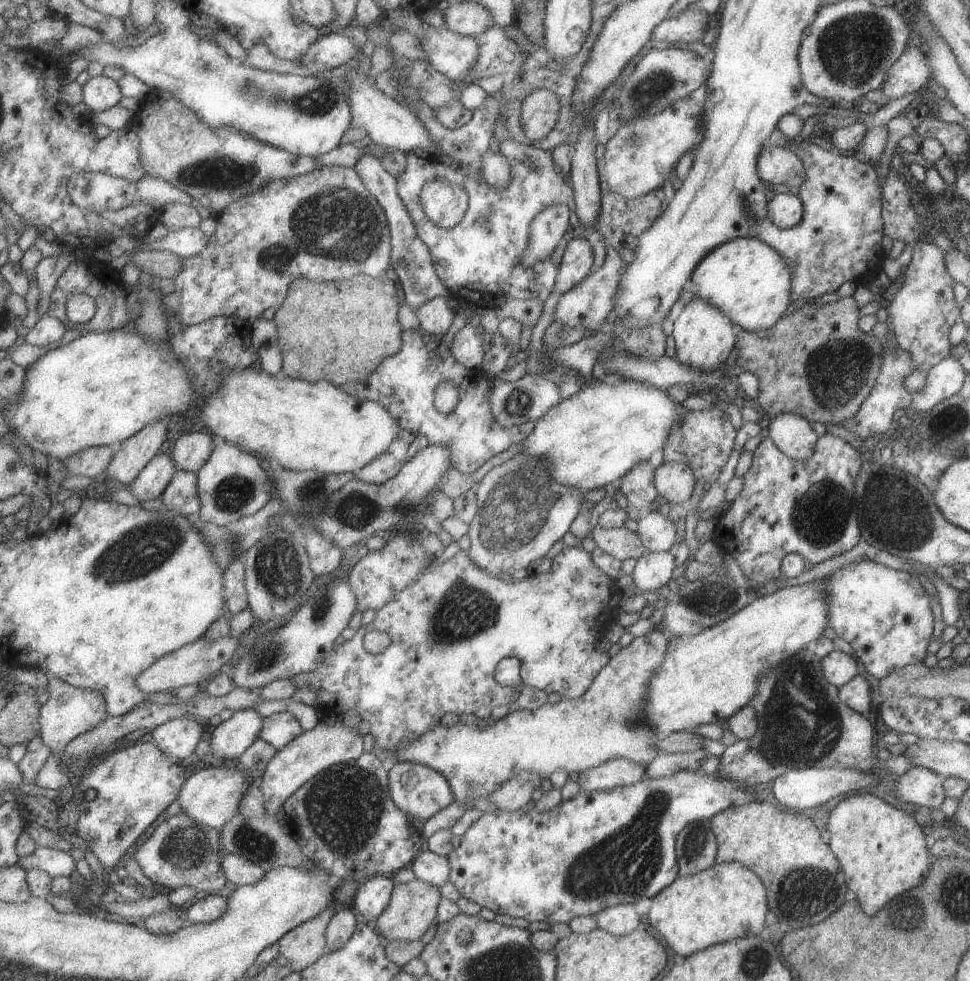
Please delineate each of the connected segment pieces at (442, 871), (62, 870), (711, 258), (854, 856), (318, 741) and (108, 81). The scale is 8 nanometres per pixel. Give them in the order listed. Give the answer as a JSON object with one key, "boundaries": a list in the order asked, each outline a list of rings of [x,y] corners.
{"boundaries":[[[[426,849],[412,865],[417,879],[442,887],[451,880],[453,867],[448,857]]],[[[38,847],[30,857],[22,858],[21,863],[28,871],[41,869],[48,872],[53,879],[57,877],[72,878],[79,869],[79,862],[70,852],[51,847]]],[[[751,237],[736,238],[712,250],[698,264],[692,280],[700,287],[695,296],[712,303],[746,331],[774,327],[793,300],[793,271],[783,255]]],[[[855,794],[836,804],[828,816],[830,849],[838,858],[852,897],[868,916],[878,913],[892,898],[918,887],[927,878],[933,858],[922,828],[912,815],[872,794]]],[[[342,719],[335,724],[322,722],[312,731],[306,731],[294,743],[286,746],[272,760],[267,772],[259,776],[259,783],[265,795],[266,807],[270,813],[277,814],[284,810],[288,800],[294,797],[310,780],[324,770],[334,766],[358,761],[367,752],[364,750],[364,739],[358,729],[348,728]]],[[[101,75],[85,84],[85,102],[94,112],[114,109],[124,98],[121,84],[115,79]]]]}

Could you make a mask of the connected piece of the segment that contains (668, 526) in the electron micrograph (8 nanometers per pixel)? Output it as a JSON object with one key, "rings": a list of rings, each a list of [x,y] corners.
{"rings":[[[655,509],[643,513],[636,522],[637,534],[641,536],[641,542],[648,552],[669,551],[676,543],[676,526],[668,516],[660,514]]]}

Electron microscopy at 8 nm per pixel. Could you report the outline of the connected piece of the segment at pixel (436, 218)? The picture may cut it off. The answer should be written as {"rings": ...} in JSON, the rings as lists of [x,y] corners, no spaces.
{"rings":[[[442,176],[422,188],[420,202],[436,226],[452,229],[470,210],[471,194],[464,185],[449,182]]]}

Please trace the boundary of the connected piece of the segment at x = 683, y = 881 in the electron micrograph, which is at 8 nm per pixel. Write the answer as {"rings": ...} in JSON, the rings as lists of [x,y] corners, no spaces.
{"rings":[[[740,862],[717,863],[691,876],[678,876],[652,898],[648,910],[650,927],[672,950],[688,957],[707,947],[736,938],[762,935],[769,911],[762,880]]]}

